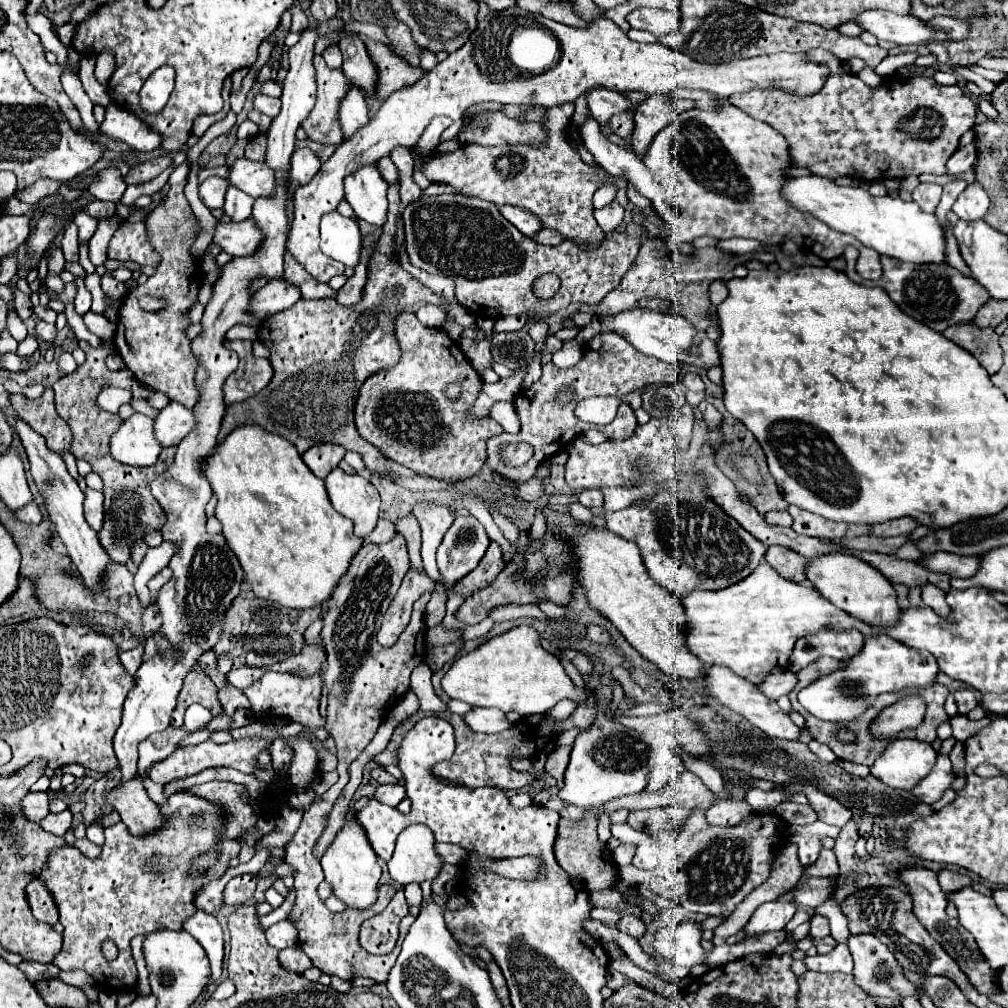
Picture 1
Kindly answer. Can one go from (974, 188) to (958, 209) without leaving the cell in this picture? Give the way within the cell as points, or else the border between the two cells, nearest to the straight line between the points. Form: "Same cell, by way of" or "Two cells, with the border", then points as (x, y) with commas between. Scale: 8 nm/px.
Same cell, by way of (965, 204)

